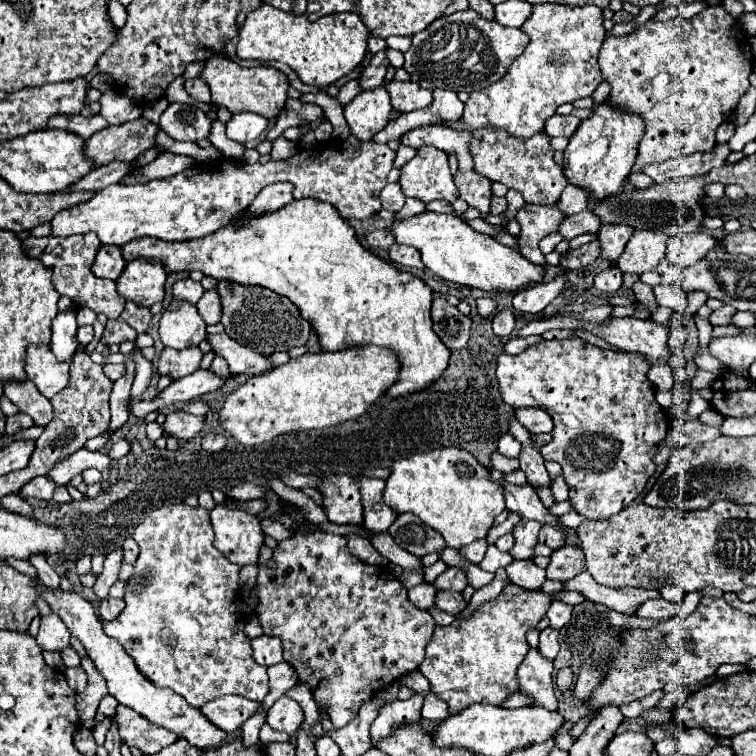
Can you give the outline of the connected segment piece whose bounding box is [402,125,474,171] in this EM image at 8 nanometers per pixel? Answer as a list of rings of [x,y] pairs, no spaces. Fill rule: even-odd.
[[[428,125],[428,127],[418,127],[418,129],[408,131],[402,137],[402,143],[410,145],[414,149],[432,145],[448,155],[456,155],[460,171],[470,171],[474,167],[472,153],[470,153],[472,133],[468,133],[468,131],[458,131],[458,129],[452,129],[446,125]]]

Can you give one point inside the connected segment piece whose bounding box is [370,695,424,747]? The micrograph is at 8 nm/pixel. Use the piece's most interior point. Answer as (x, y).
(397, 714)

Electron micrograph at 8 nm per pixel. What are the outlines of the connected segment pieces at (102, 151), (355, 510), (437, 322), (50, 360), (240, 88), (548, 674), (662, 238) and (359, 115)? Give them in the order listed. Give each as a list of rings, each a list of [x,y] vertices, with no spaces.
[[[136,119],[128,121],[118,127],[106,127],[102,131],[96,131],[90,139],[84,143],[84,155],[96,163],[96,167],[108,165],[112,161],[134,161],[138,155],[142,155],[146,149],[152,149],[154,135],[158,131],[158,125]]]
[[[322,475],[324,485],[324,511],[336,525],[362,525],[362,503],[356,483],[348,475]]]
[[[436,297],[432,301],[432,321],[434,333],[450,351],[466,347],[472,329],[470,315],[462,315],[458,307],[450,305],[444,297]]]
[[[48,345],[28,347],[26,375],[44,397],[54,397],[68,383],[68,363],[58,363]]]
[[[224,55],[210,57],[204,61],[200,79],[204,79],[212,91],[212,103],[218,107],[226,107],[230,113],[242,113],[242,111],[252,111],[264,117],[274,117],[280,113],[284,107],[288,95],[288,79],[282,71],[262,65],[262,67],[240,67],[238,63],[230,61]]]
[[[530,649],[524,663],[518,667],[520,693],[532,699],[534,707],[544,707],[548,711],[558,711],[558,699],[554,695],[552,683],[552,663],[540,655],[540,651]]]
[[[634,231],[624,253],[618,257],[616,267],[622,273],[642,275],[654,271],[666,255],[666,235],[660,231]]]
[[[382,87],[358,93],[344,107],[344,117],[348,121],[350,133],[360,141],[370,141],[378,131],[382,131],[388,125],[390,113],[390,95]]]

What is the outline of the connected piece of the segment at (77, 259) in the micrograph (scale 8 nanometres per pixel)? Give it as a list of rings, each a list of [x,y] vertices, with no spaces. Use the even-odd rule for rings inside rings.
[[[94,233],[84,235],[70,235],[70,237],[44,237],[44,239],[24,239],[22,249],[28,257],[42,261],[52,269],[52,283],[60,295],[66,295],[72,299],[76,307],[88,307],[96,313],[104,313],[108,319],[118,319],[124,311],[126,299],[116,293],[116,283],[110,279],[96,277],[90,267],[94,261],[94,255],[100,247],[100,239],[96,239]]]

